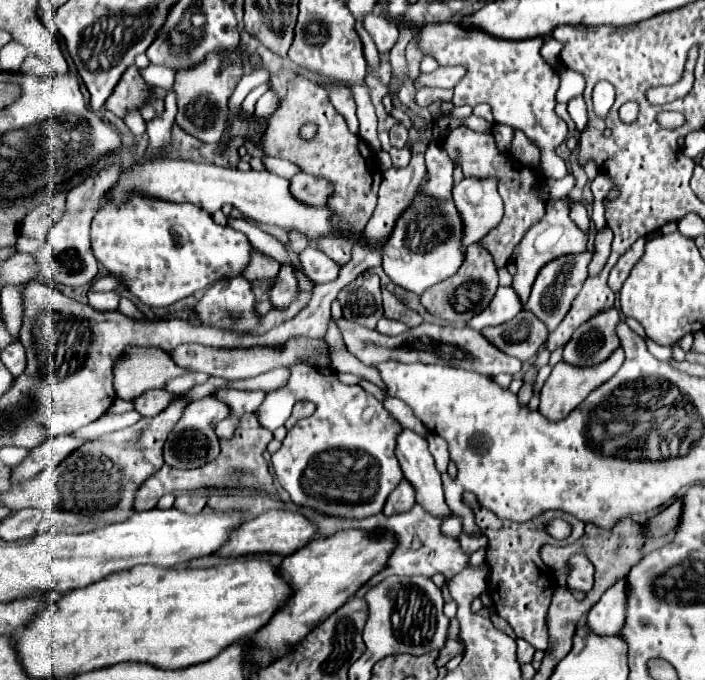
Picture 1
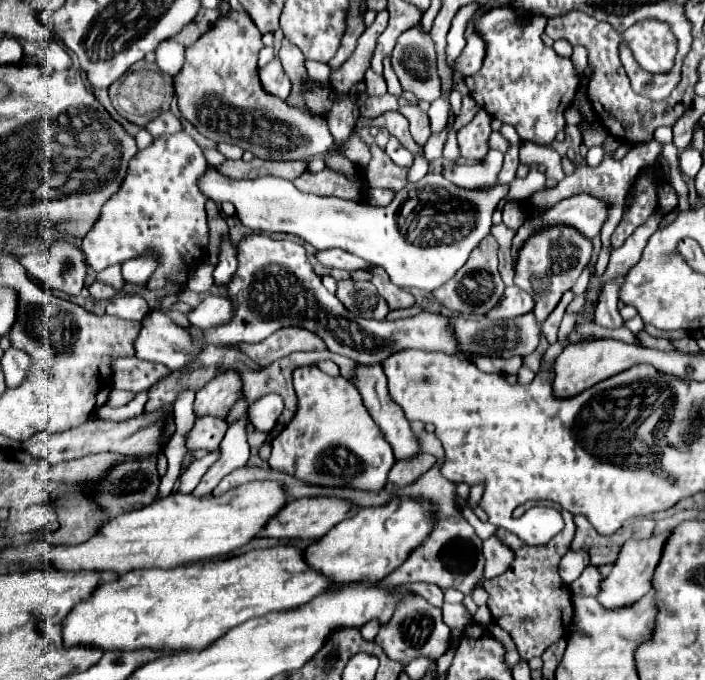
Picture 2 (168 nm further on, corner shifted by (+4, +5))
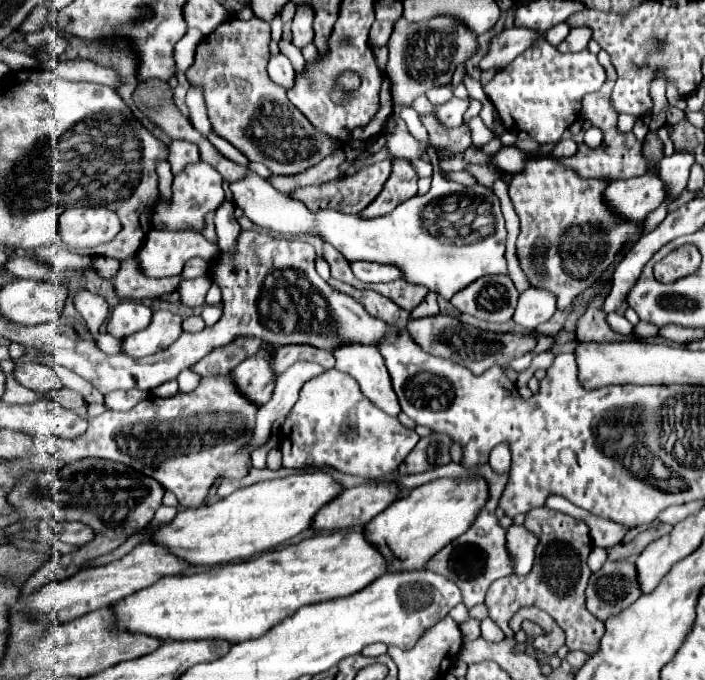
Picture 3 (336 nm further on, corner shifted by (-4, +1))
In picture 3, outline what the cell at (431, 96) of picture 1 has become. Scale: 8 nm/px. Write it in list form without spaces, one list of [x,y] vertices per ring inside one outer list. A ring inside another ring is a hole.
[[[437,15],[421,23],[409,23],[405,17],[397,19],[387,47],[389,61],[385,73],[393,81],[393,99],[397,105],[411,105],[431,87],[447,85],[455,67],[467,63],[477,53],[479,43],[477,35],[465,23],[449,15]]]

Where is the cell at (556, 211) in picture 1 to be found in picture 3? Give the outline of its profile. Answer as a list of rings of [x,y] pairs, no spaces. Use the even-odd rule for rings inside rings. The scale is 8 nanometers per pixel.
[[[647,173],[633,179],[617,179],[605,191],[607,205],[629,221],[639,221],[655,211],[667,197],[667,187],[659,173]]]

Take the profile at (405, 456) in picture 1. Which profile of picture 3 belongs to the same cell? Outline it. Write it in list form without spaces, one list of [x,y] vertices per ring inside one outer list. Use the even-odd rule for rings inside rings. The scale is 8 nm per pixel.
[[[345,343],[333,349],[333,357],[337,359],[335,369],[349,373],[359,385],[361,393],[385,413],[397,417],[401,407],[397,403],[397,395],[391,387],[391,379],[387,367],[381,359],[381,353],[375,345],[361,343]]]

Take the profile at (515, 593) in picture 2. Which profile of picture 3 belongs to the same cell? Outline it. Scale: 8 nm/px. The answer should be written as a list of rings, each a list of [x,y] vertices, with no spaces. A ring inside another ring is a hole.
[[[537,507],[527,513],[525,527],[535,531],[543,539],[543,543],[537,545],[535,565],[531,573],[525,577],[513,577],[513,575],[503,577],[489,587],[485,597],[489,617],[501,627],[501,631],[507,637],[513,637],[513,631],[509,629],[509,619],[521,607],[535,605],[545,613],[549,613],[563,629],[569,651],[583,651],[591,655],[593,651],[597,651],[601,635],[605,633],[605,623],[595,619],[585,607],[585,589],[591,577],[591,569],[587,567],[587,557],[593,549],[587,523],[547,507]]]

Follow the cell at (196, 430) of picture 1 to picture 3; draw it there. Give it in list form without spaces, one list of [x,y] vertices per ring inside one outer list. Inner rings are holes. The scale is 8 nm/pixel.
[[[263,345],[257,355],[245,359],[233,369],[233,379],[241,393],[257,405],[265,405],[275,389],[277,373],[269,363],[269,351],[273,351],[273,347]]]

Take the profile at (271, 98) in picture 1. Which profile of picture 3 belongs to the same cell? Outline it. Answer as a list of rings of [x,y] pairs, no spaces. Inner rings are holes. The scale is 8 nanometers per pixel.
[[[277,53],[277,55],[271,55],[269,59],[269,77],[279,83],[281,87],[289,89],[293,87],[293,79],[295,79],[295,69],[291,65],[291,61],[283,55],[283,53]]]

